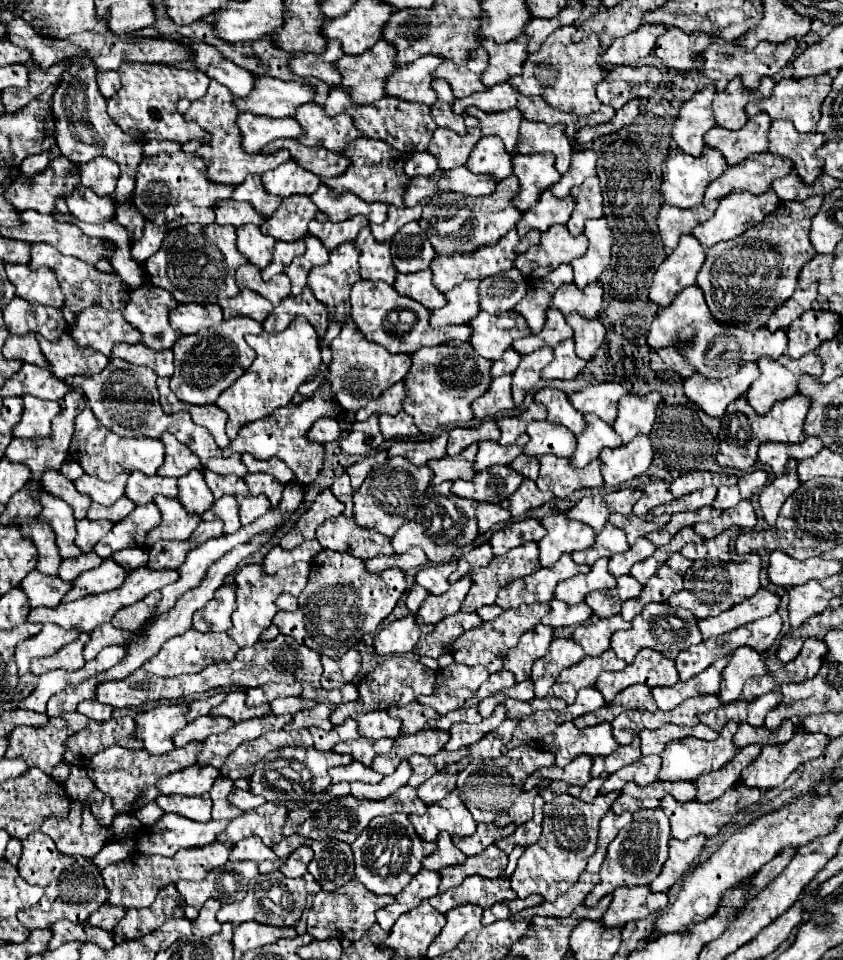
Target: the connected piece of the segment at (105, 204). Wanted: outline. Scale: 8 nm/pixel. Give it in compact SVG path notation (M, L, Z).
M81 184L77 186L77 192L73 192L73 196L69 196L67 206L69 206L69 212L75 214L75 218L81 222L101 224L101 222L111 222L115 218L113 198L97 196Z

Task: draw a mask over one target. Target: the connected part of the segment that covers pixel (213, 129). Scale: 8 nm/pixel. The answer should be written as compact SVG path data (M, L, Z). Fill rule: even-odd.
M211 80L207 94L201 100L191 102L187 114L183 114L187 120L197 122L203 130L207 130L211 134L211 142L199 148L199 156L205 160L207 164L207 176L213 182L221 182L221 184L241 184L249 174L263 174L267 170L273 170L275 166L283 164L285 160L289 160L289 150L279 150L273 154L247 154L241 142L241 134L239 134L239 126L237 126L237 116L239 110L233 102L233 96L229 92L229 88L225 88L223 84L219 84L217 80Z

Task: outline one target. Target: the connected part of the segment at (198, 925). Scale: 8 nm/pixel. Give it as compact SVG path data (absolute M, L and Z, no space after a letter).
M207 900L203 904L203 908L199 910L199 918L193 922L193 934L195 936L205 938L205 936L213 936L213 934L221 932L221 924L215 918L219 908L221 908L219 900Z

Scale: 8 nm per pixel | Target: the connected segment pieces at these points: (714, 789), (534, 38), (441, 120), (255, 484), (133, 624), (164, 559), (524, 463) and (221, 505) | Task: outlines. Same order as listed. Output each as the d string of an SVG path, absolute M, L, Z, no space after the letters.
M733 762L727 763L722 768L699 776L695 780L697 784L697 798L695 800L715 800L719 798L723 792L734 787L739 781L741 769L734 766Z
M533 18L529 22L529 26L525 28L525 34L531 38L529 40L529 52L537 52L539 46L547 40L547 36L559 28L561 28L561 24L555 18Z
M433 80L433 88L437 88L437 104L433 104L433 120L437 126L441 128L449 128L457 134L465 134L467 132L467 126L465 126L465 116L463 114L455 114L453 112L453 102L455 102L455 96L453 96L453 90L449 86L447 80Z
M247 474L245 482L247 482L251 494L267 494L269 496L269 486L277 480L269 474Z
M159 592L147 594L141 602L121 608L121 610L111 618L111 624L113 624L115 628L121 628L121 630L137 632L137 630L141 630L141 628L145 626L145 622L151 618L153 608L155 608L155 604L157 604L159 600L161 600L161 594L159 594Z
M195 532L189 540L159 540L149 548L149 568L161 570L161 568L179 568L185 562L185 556L191 548L205 542L205 532Z
M521 454L521 456L517 456L517 458L513 460L511 466L513 466L517 472L521 472L525 478L529 478L529 480L537 480L537 476L539 476L539 460L533 458L533 456Z
M223 496L223 498L215 500L213 506L203 514L203 520L221 518L224 524L224 534L232 534L241 528L238 506L237 502L235 502L235 496Z

